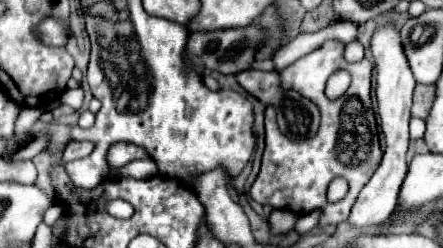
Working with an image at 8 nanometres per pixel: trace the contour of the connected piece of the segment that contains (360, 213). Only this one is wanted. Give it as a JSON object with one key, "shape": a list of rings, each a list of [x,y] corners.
{"shape":[[[384,22],[376,26],[370,40],[370,52],[374,56],[374,66],[376,66],[376,100],[378,100],[378,114],[382,120],[380,124],[386,136],[386,152],[378,170],[374,172],[370,182],[362,188],[350,212],[348,222],[354,226],[378,226],[384,220],[388,220],[394,208],[398,206],[398,192],[408,172],[408,164],[406,164],[408,120],[410,120],[410,106],[412,106],[412,90],[416,86],[416,80],[410,72],[410,66],[400,42],[400,30],[396,28],[394,22]]]}

